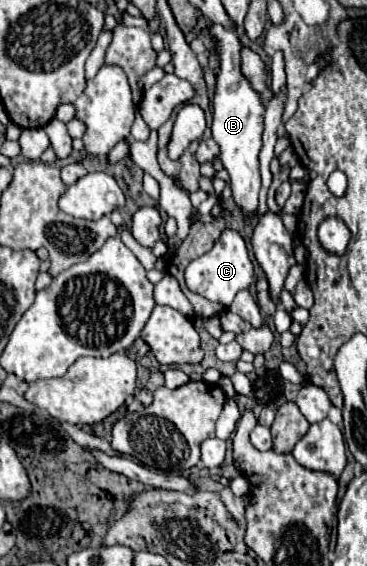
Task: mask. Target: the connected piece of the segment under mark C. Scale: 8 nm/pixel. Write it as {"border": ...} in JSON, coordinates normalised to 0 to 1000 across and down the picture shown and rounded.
{"border":[[[608,405],[602,419],[586,426],[586,436],[515,465],[504,475],[504,500],[526,518],[624,542],[640,521],[689,500],[689,468],[678,461],[662,419],[635,405]]]}

